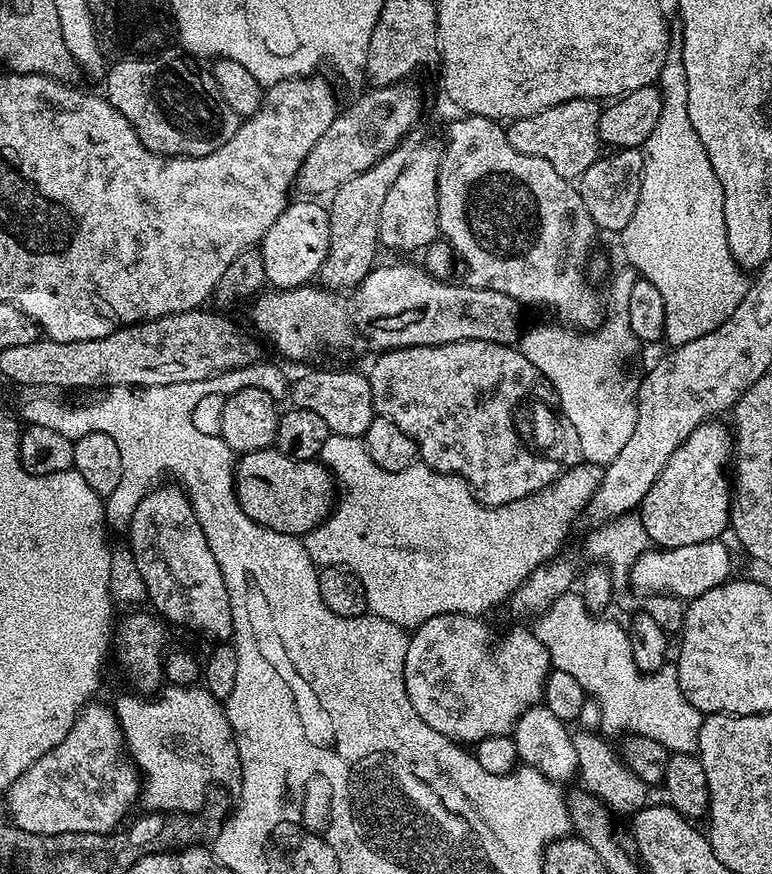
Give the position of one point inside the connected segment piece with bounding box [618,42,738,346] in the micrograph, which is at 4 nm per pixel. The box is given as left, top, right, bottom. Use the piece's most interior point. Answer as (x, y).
(676, 238)

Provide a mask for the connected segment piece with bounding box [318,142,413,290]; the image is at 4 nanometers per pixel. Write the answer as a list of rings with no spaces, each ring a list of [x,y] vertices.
[[[401,142],[368,170],[363,170],[331,193],[332,204],[327,205],[330,218],[330,250],[322,262],[318,280],[323,287],[333,290],[356,288],[377,267],[376,252],[380,248],[380,215],[390,186],[410,162],[413,145]]]

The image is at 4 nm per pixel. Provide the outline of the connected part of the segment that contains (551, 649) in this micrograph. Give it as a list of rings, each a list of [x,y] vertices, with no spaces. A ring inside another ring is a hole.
[[[570,590],[546,611],[535,617],[536,637],[546,646],[552,668],[571,674],[602,710],[599,731],[605,737],[625,734],[662,740],[672,746],[691,745],[700,733],[705,713],[700,712],[682,694],[675,667],[660,672],[640,672],[634,666],[634,654],[628,641],[628,628],[590,614],[579,591]]]

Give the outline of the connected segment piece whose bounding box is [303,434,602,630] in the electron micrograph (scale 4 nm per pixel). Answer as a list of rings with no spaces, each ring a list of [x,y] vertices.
[[[328,435],[326,442],[322,442],[322,450],[318,459],[321,464],[327,466],[338,485],[339,491],[341,488],[344,493],[341,496],[339,493],[328,518],[322,521],[314,531],[303,537],[304,549],[307,550],[312,561],[318,566],[339,566],[355,575],[358,582],[362,584],[363,590],[365,590],[365,598],[368,600],[367,611],[371,615],[386,618],[388,622],[394,622],[398,627],[405,630],[415,630],[418,626],[422,626],[422,622],[426,622],[430,618],[438,618],[438,614],[446,614],[447,612],[483,617],[488,614],[484,612],[490,611],[495,604],[500,604],[503,600],[504,603],[511,601],[512,595],[518,590],[518,586],[522,586],[522,582],[526,582],[526,578],[530,578],[533,570],[548,563],[559,553],[556,551],[563,546],[564,539],[567,538],[568,531],[572,528],[572,523],[579,516],[582,516],[582,513],[587,509],[592,495],[596,492],[596,487],[600,484],[602,475],[601,469],[597,465],[587,462],[575,464],[572,468],[564,468],[549,488],[538,490],[533,496],[527,496],[518,502],[489,508],[487,504],[476,499],[472,487],[461,476],[447,476],[445,472],[435,472],[429,464],[417,462],[406,466],[406,470],[398,470],[397,472],[382,470],[382,466],[378,466],[374,462],[374,458],[370,458],[370,454],[364,449],[363,439],[358,436]]]

